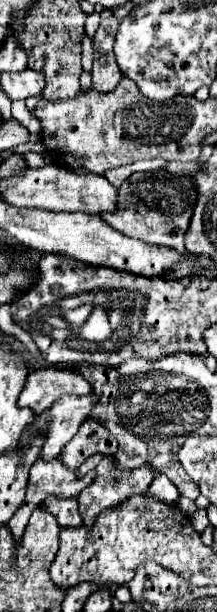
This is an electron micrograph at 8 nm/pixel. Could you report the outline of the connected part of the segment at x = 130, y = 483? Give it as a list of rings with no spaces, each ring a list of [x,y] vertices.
[[[93,455],[93,459],[87,459],[81,467],[79,467],[79,475],[85,475],[89,471],[95,471],[95,477],[93,477],[93,483],[89,487],[85,487],[79,497],[77,497],[77,503],[79,503],[79,513],[83,517],[83,527],[91,529],[97,515],[103,511],[103,509],[109,509],[109,507],[117,507],[121,505],[123,501],[127,501],[129,497],[133,495],[143,495],[147,493],[153,477],[155,477],[155,471],[151,467],[139,467],[137,471],[133,471],[133,475],[129,475],[129,479],[121,477],[121,479],[115,479],[117,475],[117,467],[113,467],[113,457],[109,455]]]

